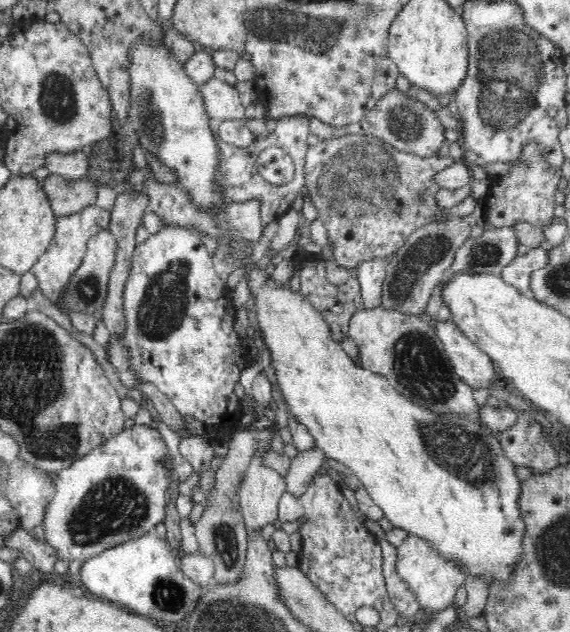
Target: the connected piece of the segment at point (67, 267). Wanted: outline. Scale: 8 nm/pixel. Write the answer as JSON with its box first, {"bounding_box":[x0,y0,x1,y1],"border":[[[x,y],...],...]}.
{"bounding_box":[31,204,109,335],"border":[[[96,204],[88,206],[86,209],[75,214],[67,215],[56,220],[56,233],[51,241],[50,247],[39,256],[35,265],[31,268],[33,276],[37,278],[39,292],[55,306],[59,308],[65,316],[69,316],[71,324],[75,330],[93,335],[95,322],[93,315],[85,312],[79,312],[66,306],[66,292],[73,278],[73,275],[81,267],[83,257],[86,253],[86,247],[89,238],[97,232],[107,229],[109,226],[109,211],[100,209]]]}

